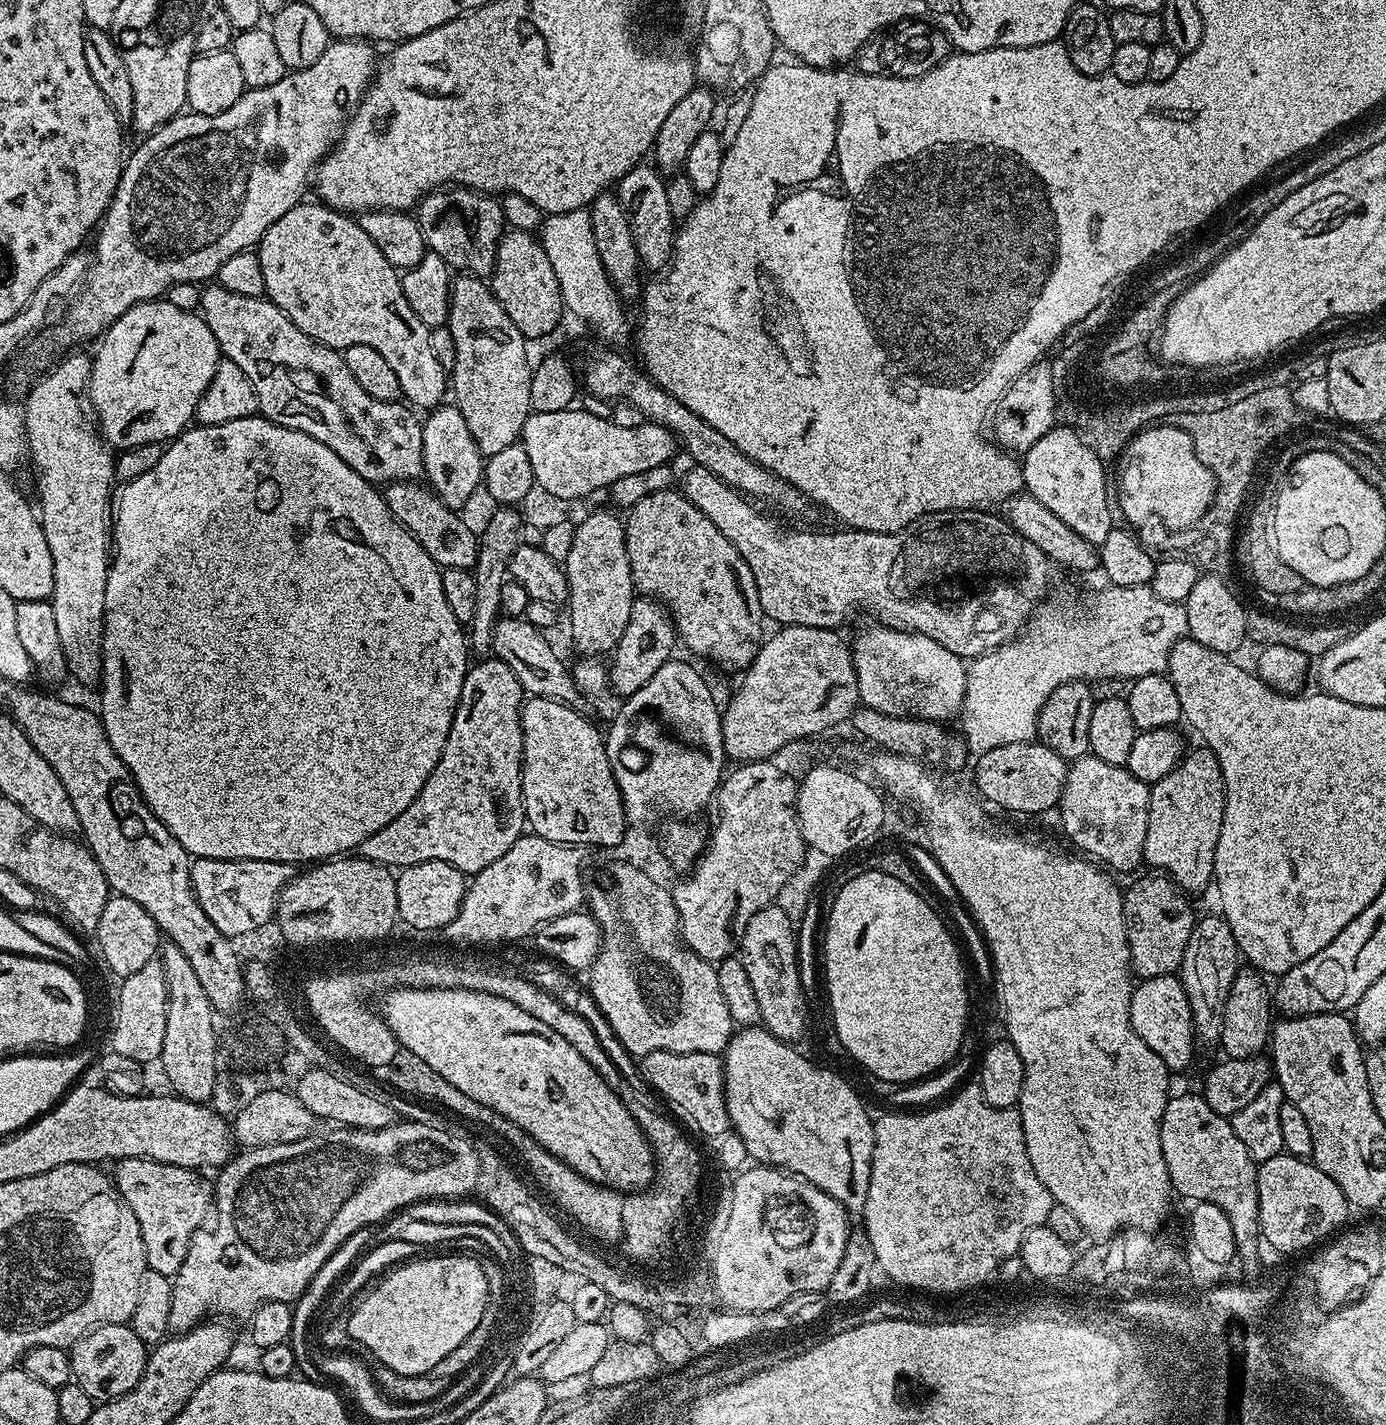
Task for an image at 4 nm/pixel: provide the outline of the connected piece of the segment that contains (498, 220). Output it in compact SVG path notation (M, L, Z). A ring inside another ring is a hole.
M463 186L433 190L420 201L414 215L424 235L427 251L438 254L449 268L460 274L491 277L496 266L498 242L506 231L500 200Z

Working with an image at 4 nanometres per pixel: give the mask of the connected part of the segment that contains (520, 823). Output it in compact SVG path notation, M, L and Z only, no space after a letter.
M484 658L481 660L484 660L481 664L473 663L469 667L466 678L462 682L462 694L458 698L458 706L452 719L452 729L446 738L446 746L442 746L442 758L438 758L438 766L434 766L430 778L426 778L426 786L422 786L418 798L414 798L414 802L410 802L410 806L406 806L406 810L402 810L402 814L398 814L398 818L394 818L394 822L382 826L382 830L378 830L378 834L370 834L370 838L366 838L366 842L360 844L358 849L359 855L385 866L395 866L397 869L409 868L418 862L437 860L438 862L446 862L450 866L454 866L459 872L475 874L486 870L486 866L490 866L490 862L502 858L502 854L506 854L506 850L510 850L510 846L514 846L514 842L525 831L526 821L524 818L524 799L522 798L524 747L522 746L520 706L526 699L526 693L518 682L518 678L514 678L514 670L510 670L510 666L506 666L504 660L495 658Z

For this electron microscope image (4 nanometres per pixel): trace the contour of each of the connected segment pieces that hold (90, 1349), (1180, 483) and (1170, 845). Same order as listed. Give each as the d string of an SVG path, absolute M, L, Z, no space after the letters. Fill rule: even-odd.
M102 1324L87 1332L70 1349L72 1378L94 1402L113 1400L138 1386L148 1361L149 1349L128 1324Z
M1158 424L1133 437L1120 462L1125 465L1118 479L1118 497L1123 516L1138 524L1148 518L1160 520L1165 529L1183 531L1198 520L1212 502L1215 480L1197 455L1185 431Z
M1197 746L1180 757L1180 763L1170 770L1157 784L1150 788L1150 814L1146 822L1146 842L1144 843L1144 864L1149 869L1163 874L1185 894L1200 892L1211 885L1216 870L1216 847L1218 834L1222 830L1224 813L1224 779L1218 766L1218 758L1209 748Z

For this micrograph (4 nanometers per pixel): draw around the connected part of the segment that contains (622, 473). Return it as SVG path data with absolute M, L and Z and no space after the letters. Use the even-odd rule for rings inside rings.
M569 406L558 413L533 411L520 431L536 484L558 498L576 502L579 496L588 496L599 488L607 489L618 482L618 478L626 478L626 474L668 464L671 456L678 452L676 434L664 424L645 422L627 428L618 426L607 415L583 412L576 407Z

